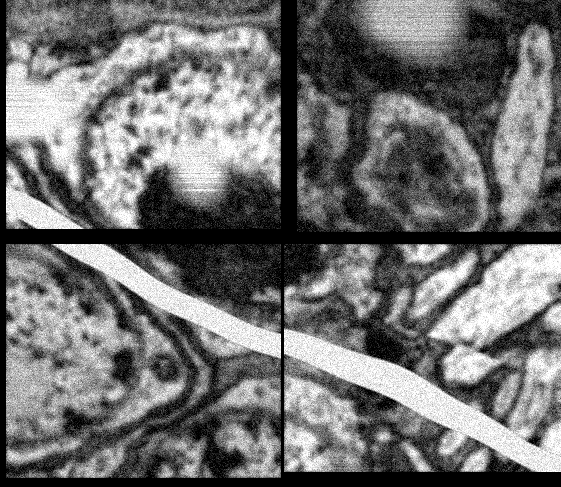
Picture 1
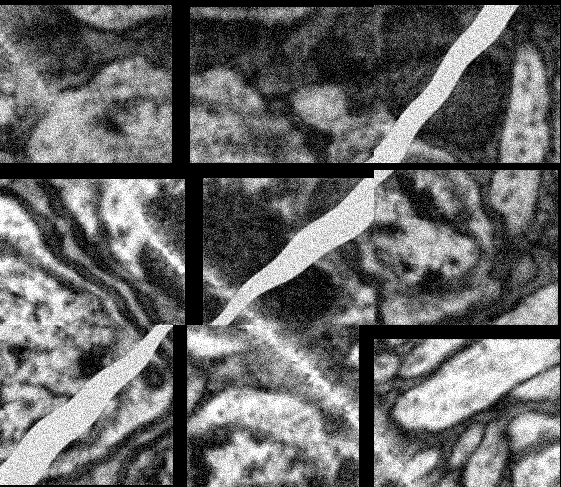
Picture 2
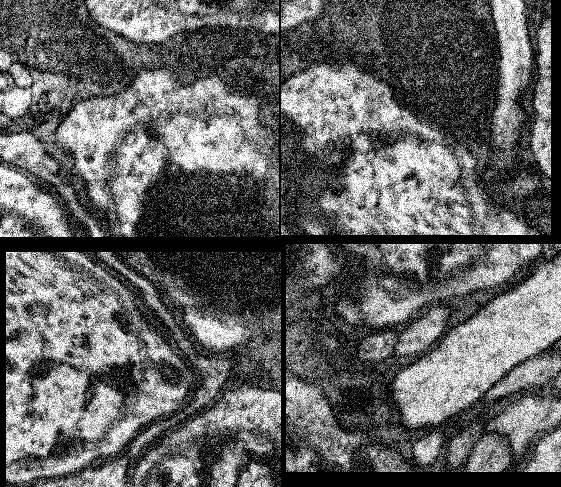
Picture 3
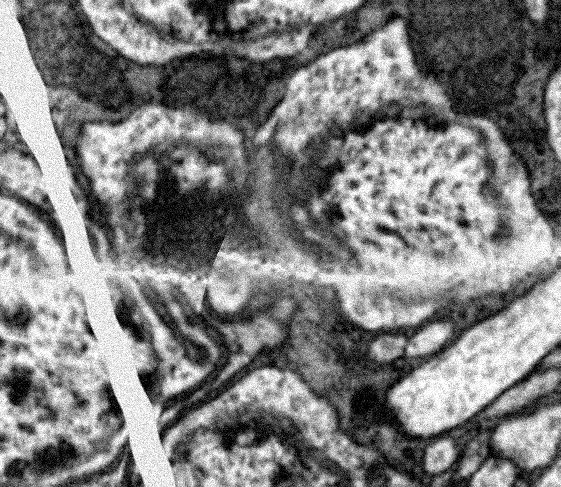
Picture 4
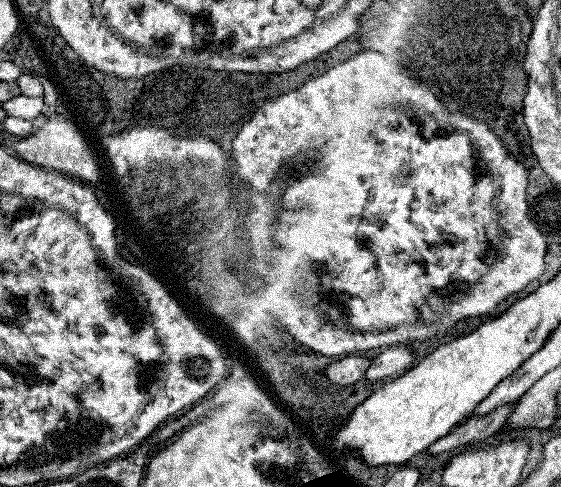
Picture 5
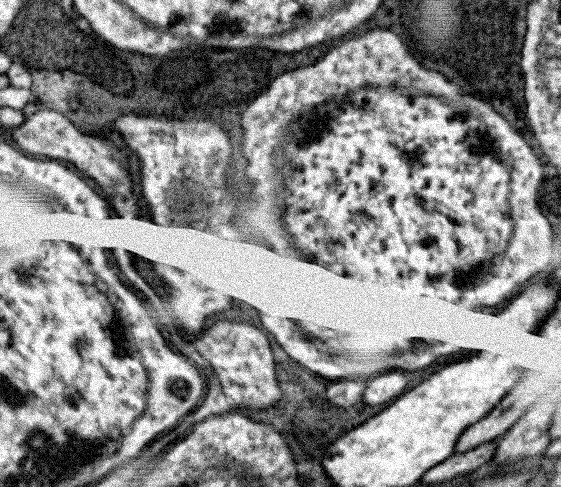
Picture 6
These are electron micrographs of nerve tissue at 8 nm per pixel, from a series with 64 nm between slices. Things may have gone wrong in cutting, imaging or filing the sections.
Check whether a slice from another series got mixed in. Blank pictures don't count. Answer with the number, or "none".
none

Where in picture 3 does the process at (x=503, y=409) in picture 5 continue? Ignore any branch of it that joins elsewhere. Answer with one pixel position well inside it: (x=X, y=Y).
(x=544, y=368)

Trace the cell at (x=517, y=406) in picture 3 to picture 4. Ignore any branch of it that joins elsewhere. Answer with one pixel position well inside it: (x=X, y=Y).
(x=531, y=439)

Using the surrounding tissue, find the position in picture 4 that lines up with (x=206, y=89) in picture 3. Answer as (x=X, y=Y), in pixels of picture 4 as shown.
(x=202, y=108)

